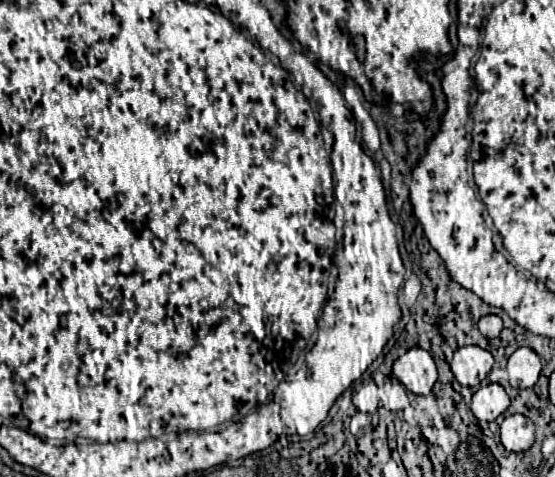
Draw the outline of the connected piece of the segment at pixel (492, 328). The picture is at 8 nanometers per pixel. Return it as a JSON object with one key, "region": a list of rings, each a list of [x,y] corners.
{"region":[[[488,314],[488,316],[482,316],[478,320],[478,330],[482,332],[484,338],[496,338],[502,330],[502,318],[496,316],[496,314]]]}

